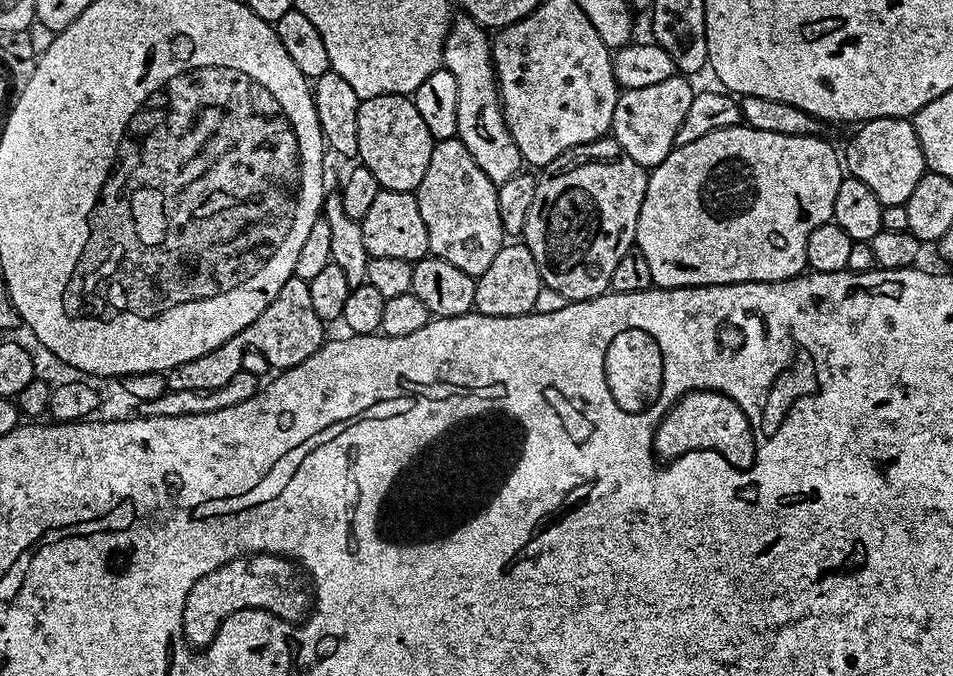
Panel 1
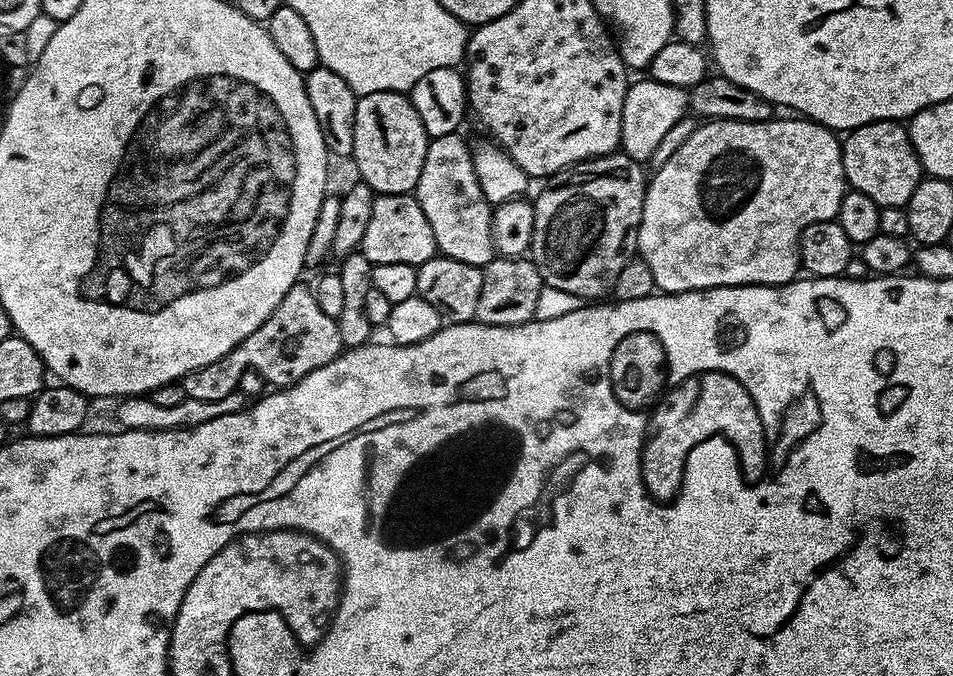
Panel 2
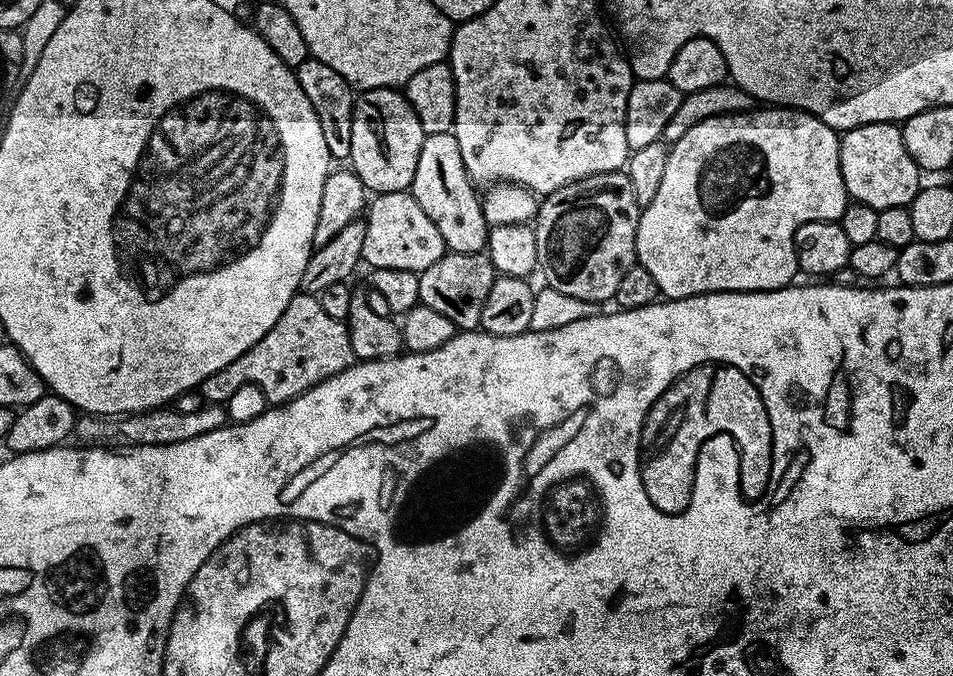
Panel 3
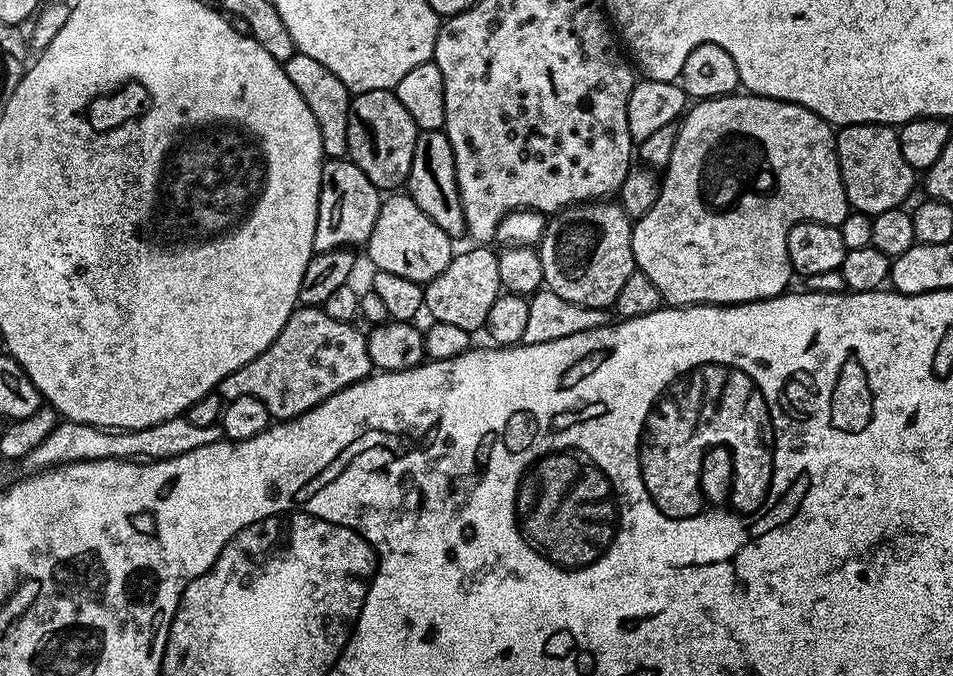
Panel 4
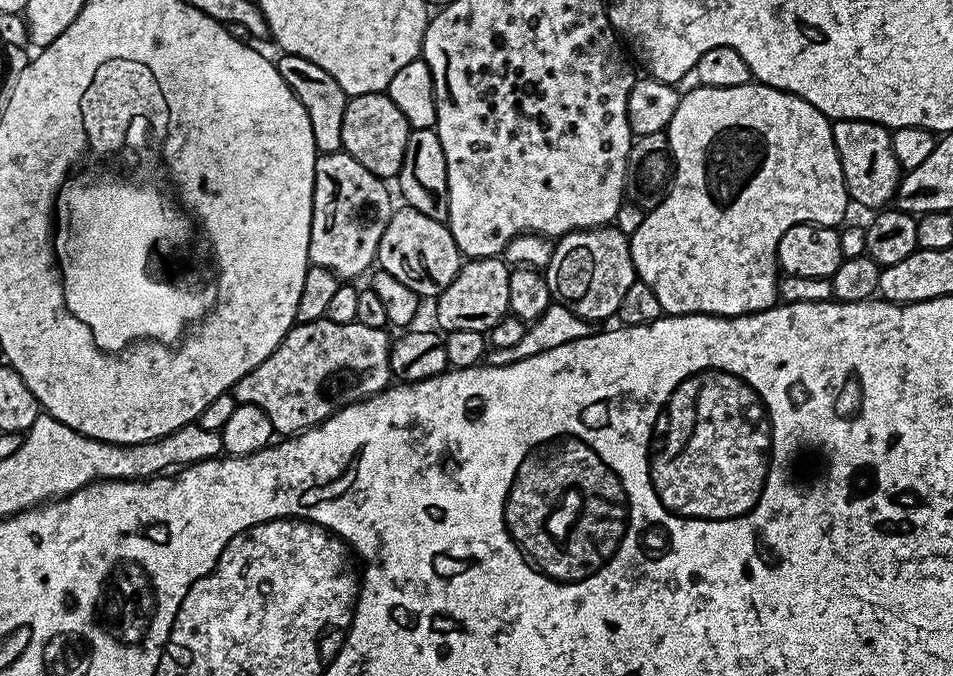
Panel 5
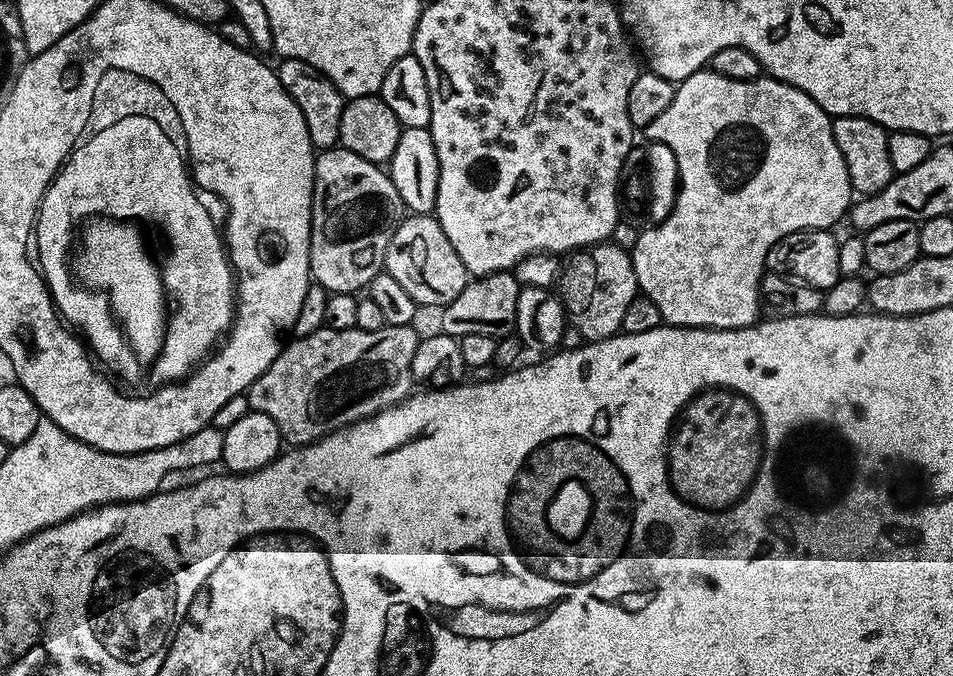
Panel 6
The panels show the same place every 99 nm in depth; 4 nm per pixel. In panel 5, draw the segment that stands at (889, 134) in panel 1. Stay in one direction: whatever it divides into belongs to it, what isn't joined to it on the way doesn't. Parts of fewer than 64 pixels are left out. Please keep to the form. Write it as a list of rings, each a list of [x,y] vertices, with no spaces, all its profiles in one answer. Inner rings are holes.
[[[838,120],[833,123],[834,146],[842,162],[842,174],[846,182],[849,201],[853,205],[880,210],[893,199],[900,184],[902,169],[894,158],[892,132],[880,124],[865,120]]]

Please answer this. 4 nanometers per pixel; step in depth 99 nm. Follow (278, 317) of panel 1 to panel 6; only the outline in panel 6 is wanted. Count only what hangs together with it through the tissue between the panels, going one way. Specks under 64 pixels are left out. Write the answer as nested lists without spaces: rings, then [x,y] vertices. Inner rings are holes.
[[[412,324],[397,328],[386,326],[373,332],[358,327],[334,330],[325,326],[314,334],[289,339],[280,349],[278,358],[274,358],[268,369],[248,388],[248,407],[253,412],[266,414],[278,426],[283,443],[288,446],[313,444],[331,432],[339,432],[367,416],[393,408],[407,400],[414,388],[410,362],[414,362],[414,350],[418,350],[422,339],[421,333],[414,329]]]

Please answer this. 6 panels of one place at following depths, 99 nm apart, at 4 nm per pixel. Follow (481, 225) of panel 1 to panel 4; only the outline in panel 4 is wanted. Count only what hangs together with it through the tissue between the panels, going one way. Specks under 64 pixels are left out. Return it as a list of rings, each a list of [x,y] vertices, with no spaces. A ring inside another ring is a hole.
[[[443,130],[439,132],[420,132],[414,146],[414,162],[410,166],[410,174],[406,181],[407,195],[434,222],[434,226],[442,229],[447,236],[459,238],[465,235],[462,202],[458,194],[458,178],[454,166],[454,150]]]

